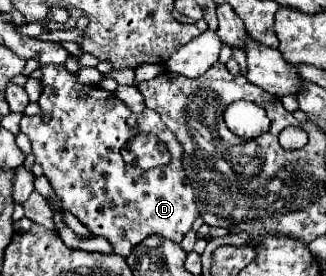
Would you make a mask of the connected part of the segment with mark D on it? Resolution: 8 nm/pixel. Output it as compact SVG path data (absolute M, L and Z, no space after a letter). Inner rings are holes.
M46 65L42 73L42 95L38 99L42 113L22 117L20 131L28 135L36 163L44 169L64 209L76 215L94 237L106 239L114 247L114 253L122 257L130 255L150 235L180 243L200 213L194 189L182 169L182 145L162 123L160 115L144 109L132 117L130 109L114 93L98 85L80 85L76 75L68 73L64 65ZM44 115L48 115L48 121ZM138 133L152 133L162 139L168 145L172 161L166 167L150 171L124 163L120 147Z

